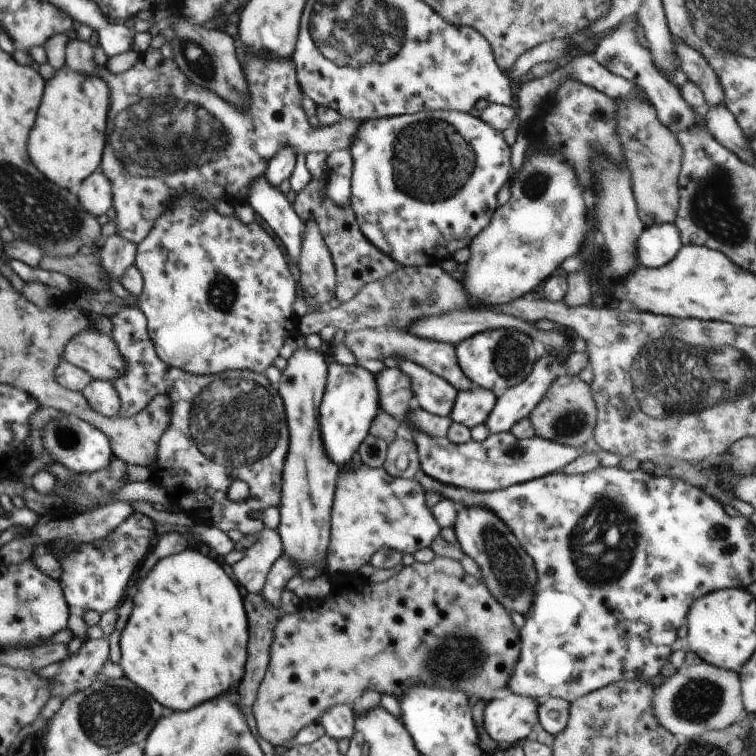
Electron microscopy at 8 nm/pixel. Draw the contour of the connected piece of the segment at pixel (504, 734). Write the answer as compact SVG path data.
M514 692L505 698L495 698L484 709L483 727L501 748L523 743L539 722L540 703Z

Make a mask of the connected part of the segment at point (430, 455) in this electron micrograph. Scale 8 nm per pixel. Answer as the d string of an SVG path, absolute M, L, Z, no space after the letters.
M408 426L419 454L421 471L430 478L474 492L490 492L522 484L553 472L562 471L585 451L596 449L593 445L564 446L542 437L519 439L512 431L490 433L482 442L470 440L464 444L454 444L446 438L430 438L418 428Z

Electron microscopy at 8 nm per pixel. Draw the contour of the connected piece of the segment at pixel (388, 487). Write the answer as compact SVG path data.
M351 463L346 464L339 468L335 486L326 571L331 576L357 572L382 547L414 554L430 547L440 529L431 508L426 506L424 488L415 478L390 476L383 466L370 468L361 463L354 468Z

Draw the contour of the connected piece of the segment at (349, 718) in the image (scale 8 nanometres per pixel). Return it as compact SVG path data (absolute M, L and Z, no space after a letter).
M335 704L322 714L319 721L324 727L325 734L337 743L354 736L354 711L351 705Z

